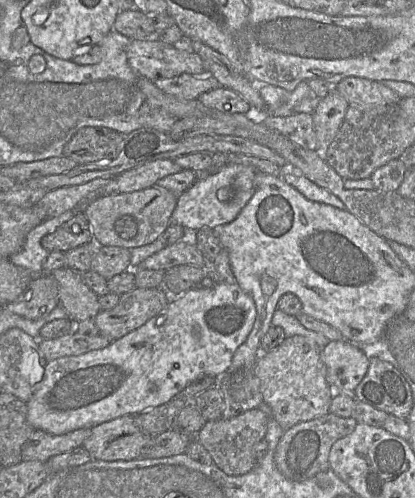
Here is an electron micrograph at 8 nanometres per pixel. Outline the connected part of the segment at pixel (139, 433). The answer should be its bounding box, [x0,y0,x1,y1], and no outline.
[82,415,150,460]

